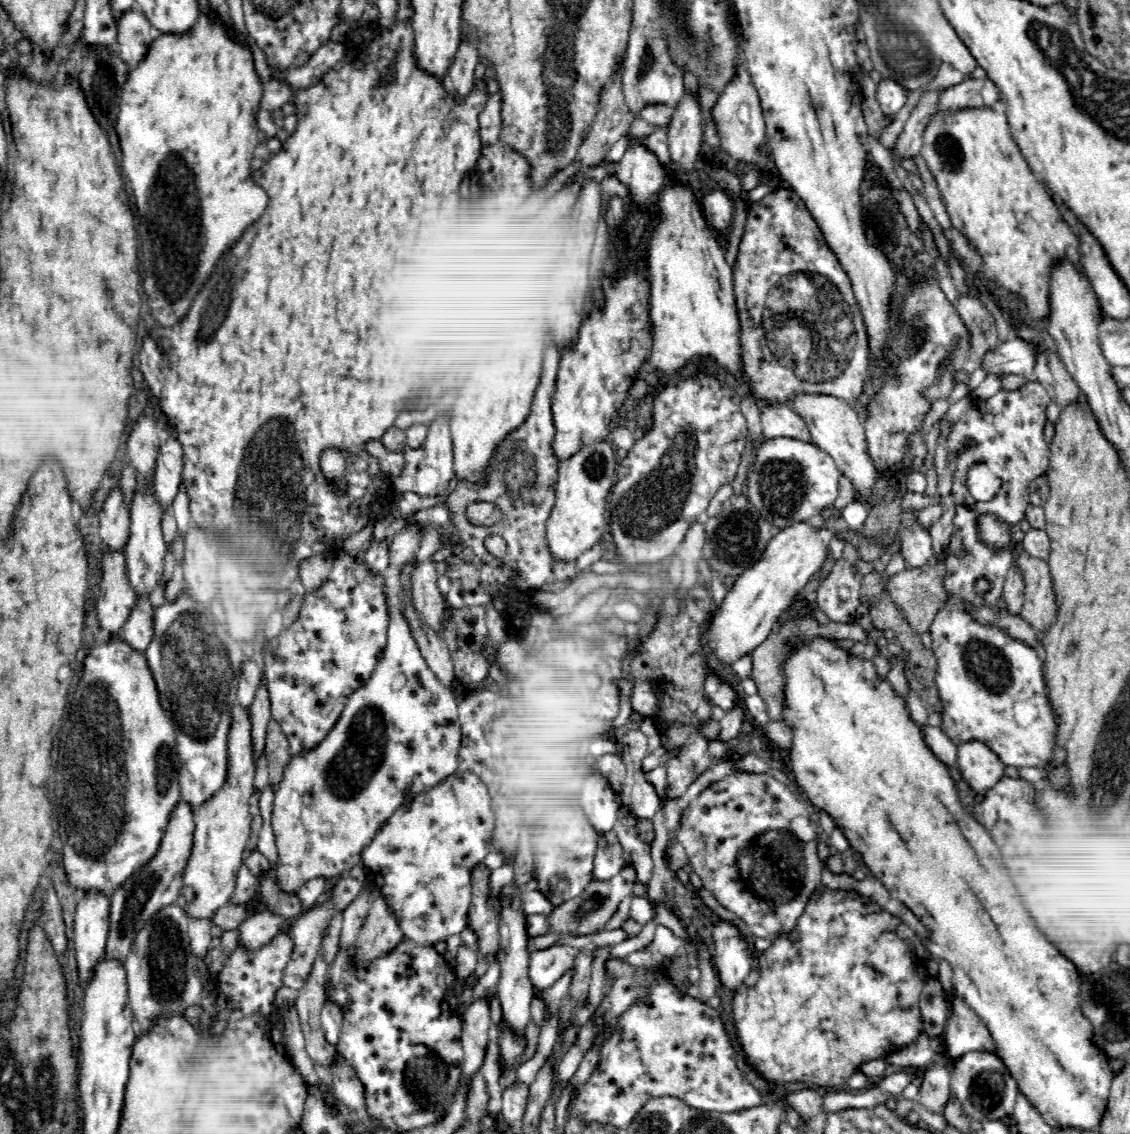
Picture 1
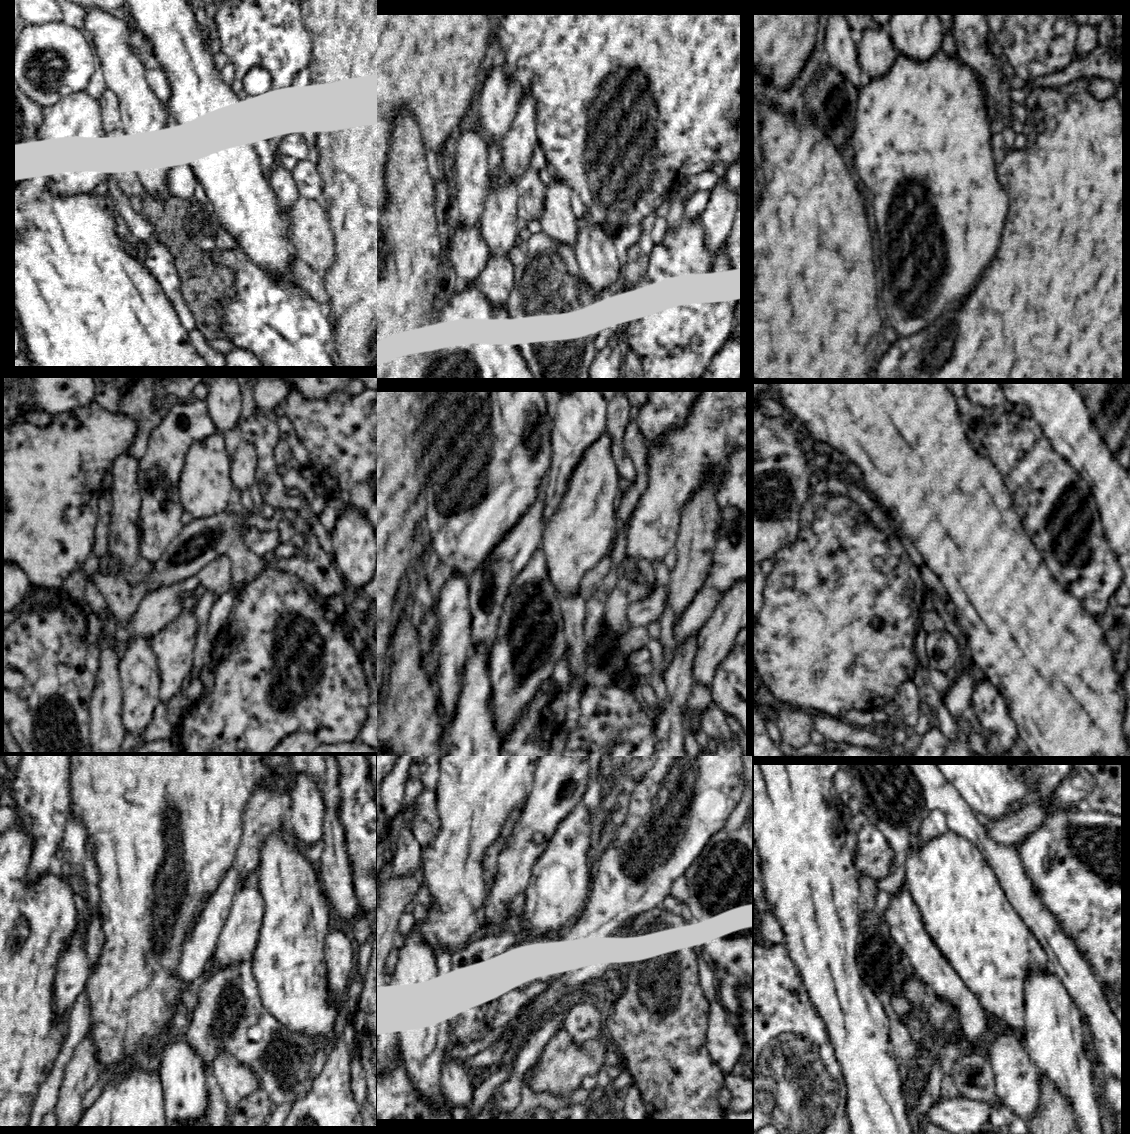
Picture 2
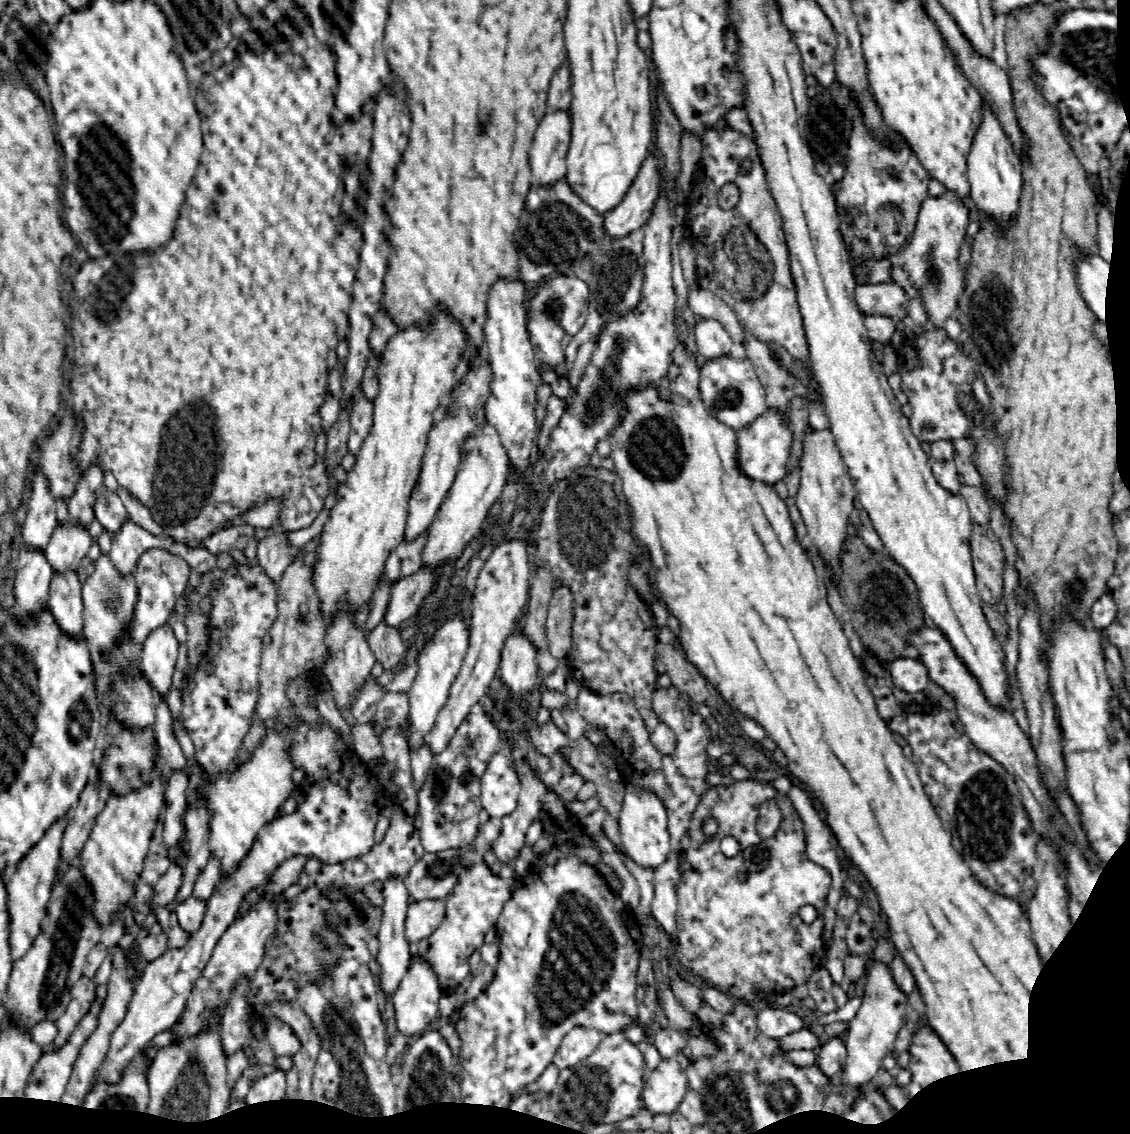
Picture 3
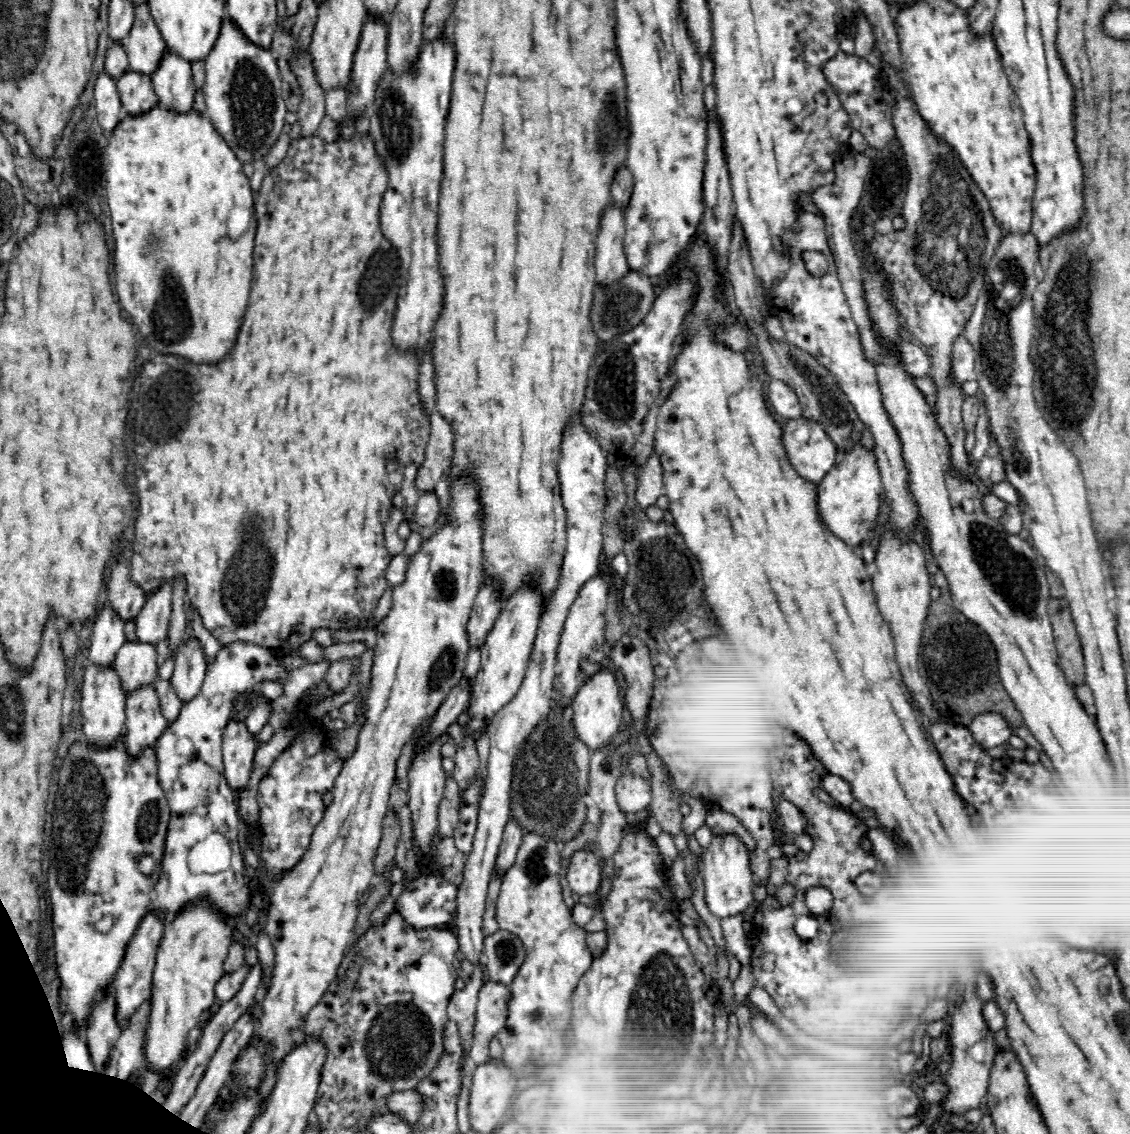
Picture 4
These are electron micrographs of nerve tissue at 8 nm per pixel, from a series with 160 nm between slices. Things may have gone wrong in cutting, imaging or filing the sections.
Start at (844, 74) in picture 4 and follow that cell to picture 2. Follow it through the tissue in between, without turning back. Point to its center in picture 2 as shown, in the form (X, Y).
(873, 852)

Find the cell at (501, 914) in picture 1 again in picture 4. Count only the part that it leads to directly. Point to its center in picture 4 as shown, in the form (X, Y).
(495, 1085)

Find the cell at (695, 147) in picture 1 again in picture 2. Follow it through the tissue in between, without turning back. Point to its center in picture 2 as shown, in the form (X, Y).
(307, 816)

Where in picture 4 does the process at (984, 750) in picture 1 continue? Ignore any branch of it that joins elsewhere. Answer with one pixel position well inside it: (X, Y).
(989, 730)

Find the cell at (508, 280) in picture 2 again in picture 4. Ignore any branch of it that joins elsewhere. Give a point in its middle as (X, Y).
(145, 721)

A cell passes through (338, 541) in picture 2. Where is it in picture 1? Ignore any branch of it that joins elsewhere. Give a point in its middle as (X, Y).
(733, 956)

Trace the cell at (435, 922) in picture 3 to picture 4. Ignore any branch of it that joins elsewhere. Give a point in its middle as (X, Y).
(494, 1000)

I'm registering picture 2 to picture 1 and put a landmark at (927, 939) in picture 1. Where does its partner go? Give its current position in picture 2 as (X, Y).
(930, 582)

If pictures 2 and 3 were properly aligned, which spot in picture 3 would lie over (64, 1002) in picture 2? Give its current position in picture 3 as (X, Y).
(383, 197)

